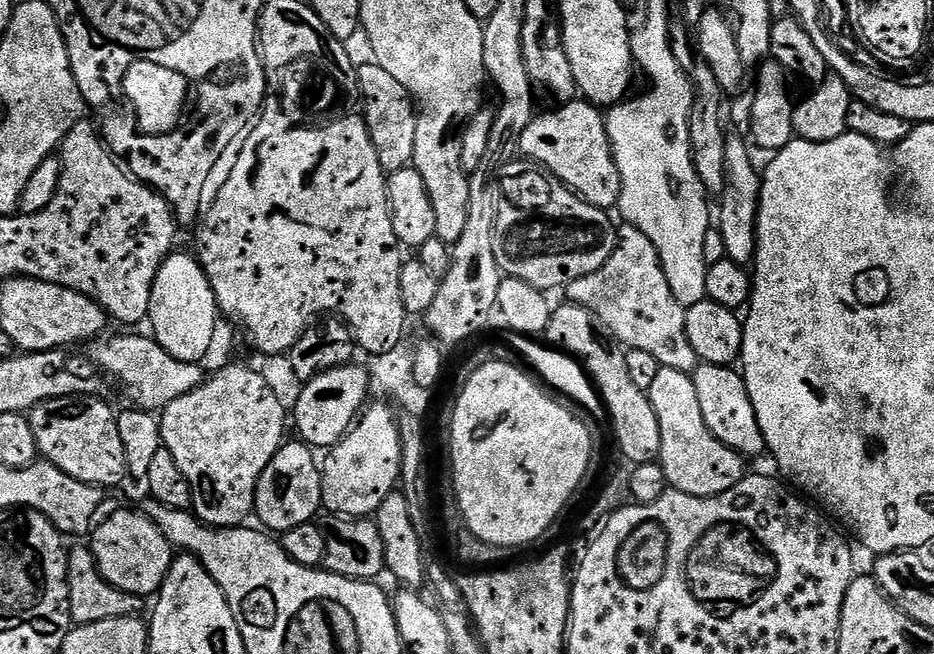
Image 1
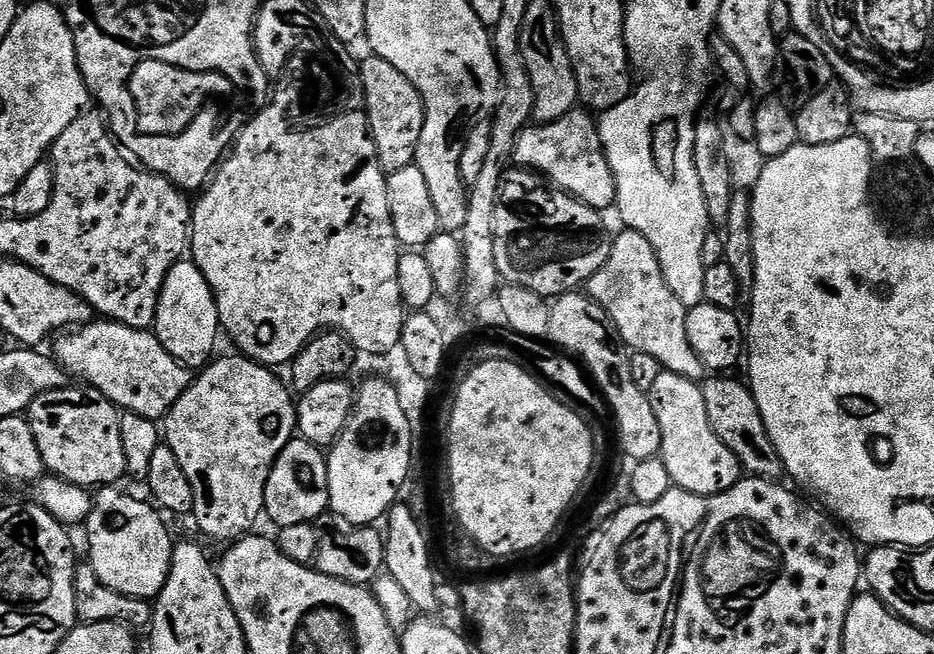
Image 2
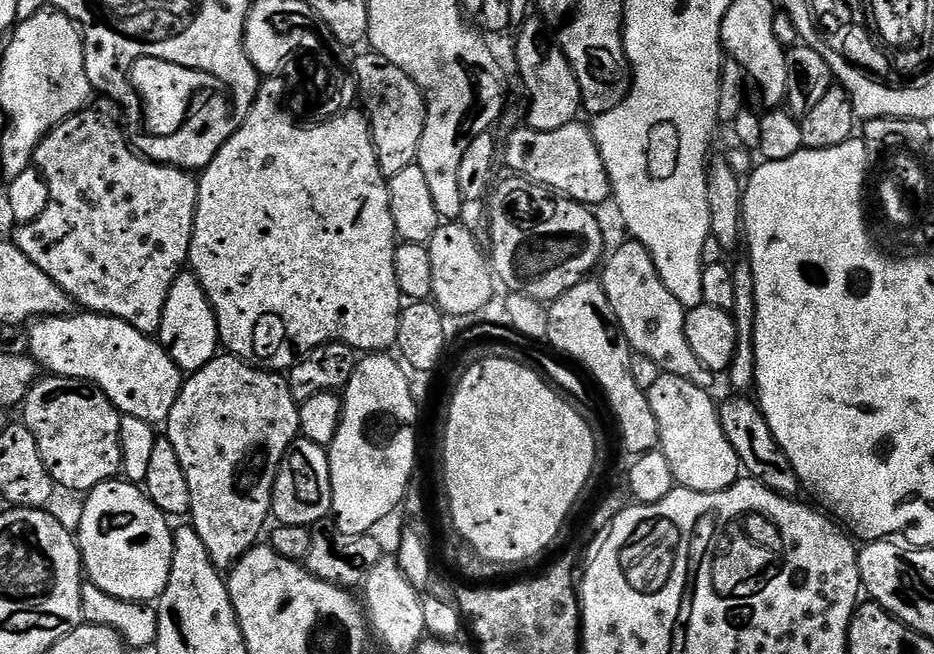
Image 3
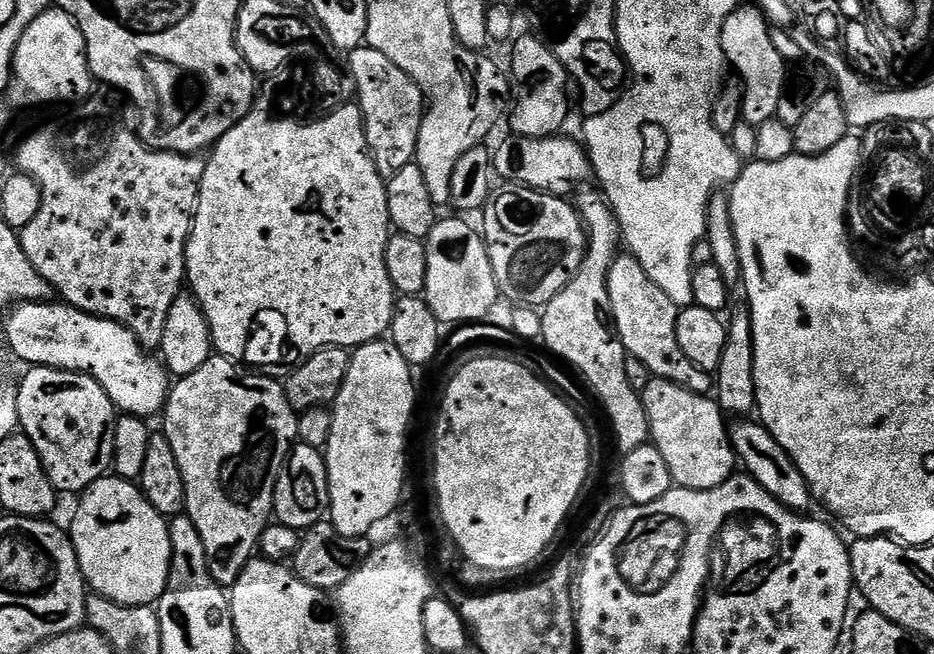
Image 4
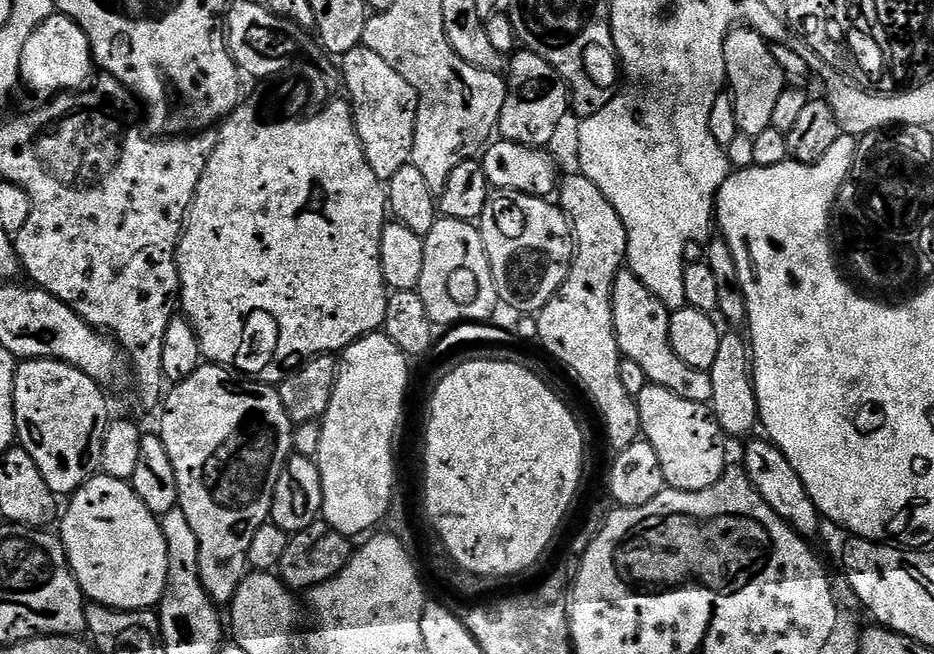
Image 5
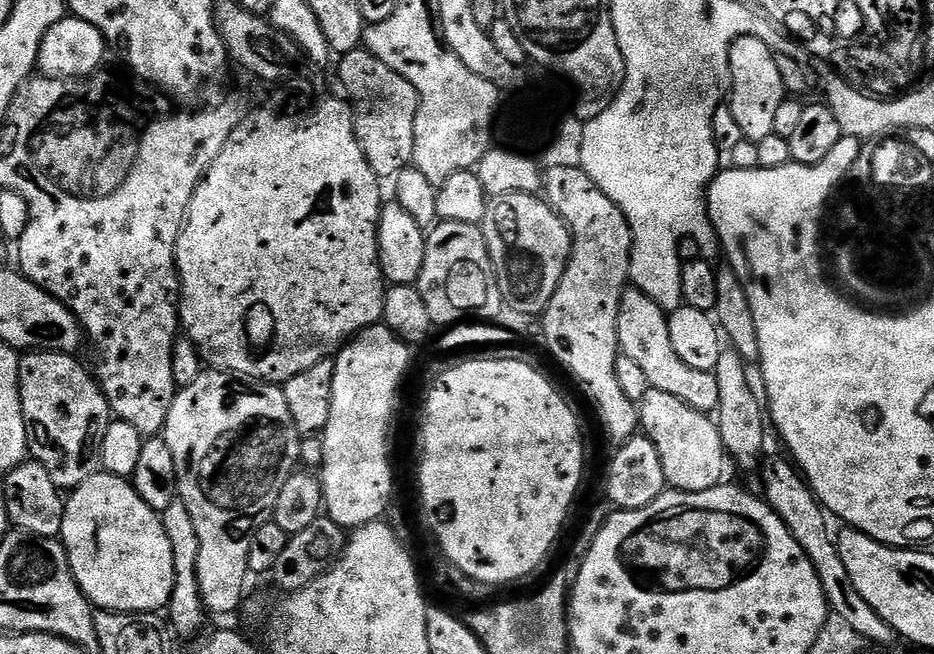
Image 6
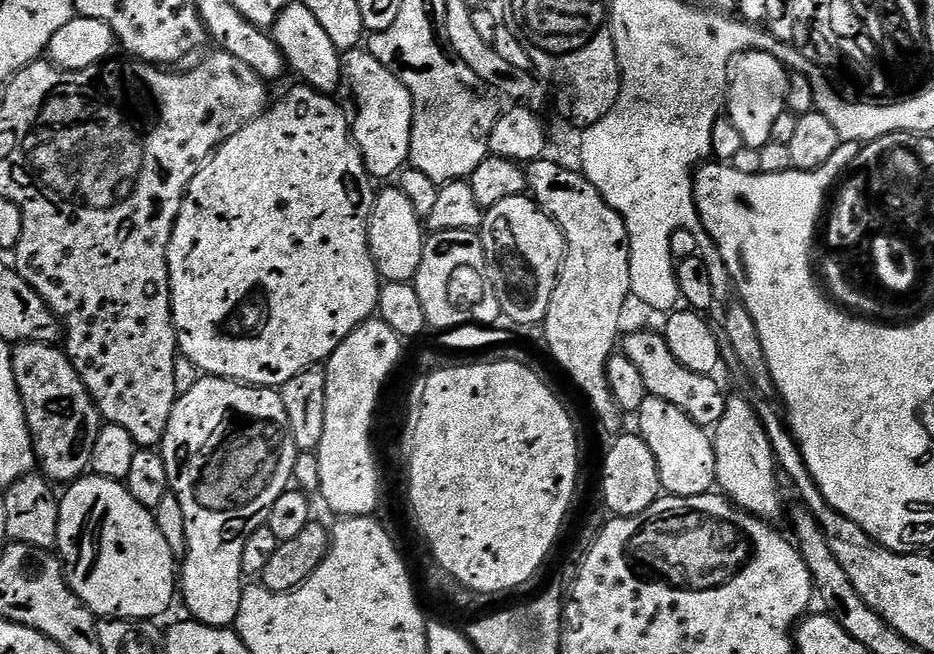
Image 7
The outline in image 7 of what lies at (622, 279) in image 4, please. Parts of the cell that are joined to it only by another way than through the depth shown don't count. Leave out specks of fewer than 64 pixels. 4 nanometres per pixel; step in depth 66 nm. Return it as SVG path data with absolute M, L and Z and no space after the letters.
M643 331L625 335L622 340L623 355L638 366L638 374L642 374L642 382L646 382L646 390L650 396L657 396L670 406L678 406L682 414L686 414L701 428L708 430L720 423L726 410L726 392L720 389L715 375L703 376L694 370L686 370L674 354L670 354L670 346L664 341L659 331Z

